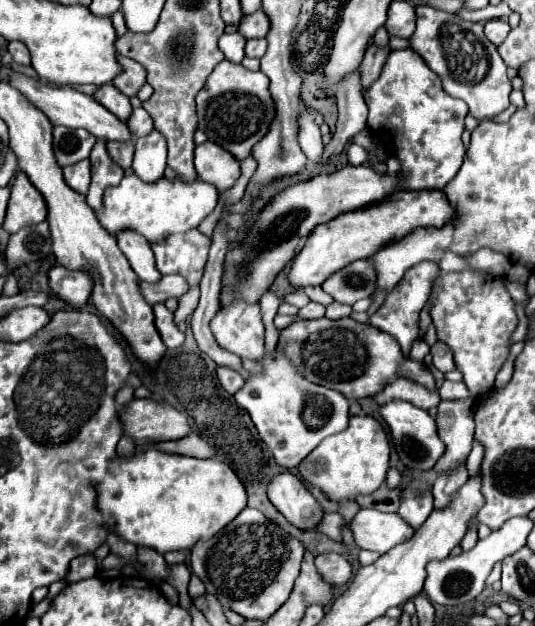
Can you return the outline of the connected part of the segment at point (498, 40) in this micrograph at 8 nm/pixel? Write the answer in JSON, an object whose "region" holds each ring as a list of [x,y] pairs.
{"region":[[[488,20],[488,22],[484,24],[484,34],[486,34],[486,38],[488,38],[492,44],[496,44],[496,46],[504,42],[504,38],[508,36],[508,32],[510,32],[510,26],[508,26],[506,20]]]}

